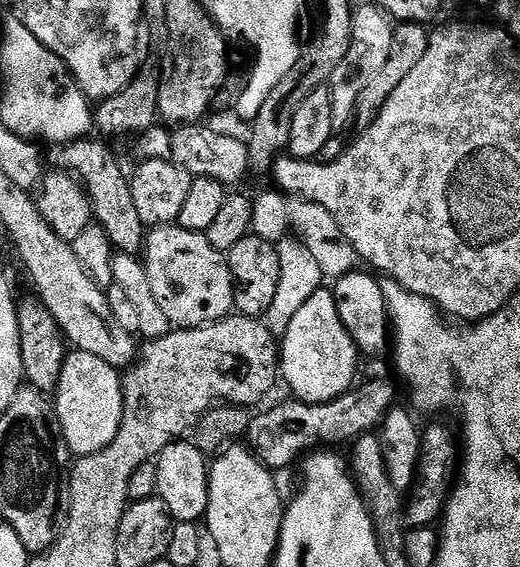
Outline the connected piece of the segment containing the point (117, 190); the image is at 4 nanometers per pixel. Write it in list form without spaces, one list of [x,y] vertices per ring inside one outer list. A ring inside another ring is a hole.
[[[93,138],[76,139],[51,147],[46,158],[50,166],[72,173],[82,182],[90,197],[91,213],[97,225],[105,229],[111,247],[123,254],[139,255],[145,243],[146,227],[137,215],[136,204],[133,203],[129,179],[122,172],[115,156],[107,146],[92,140]]]

